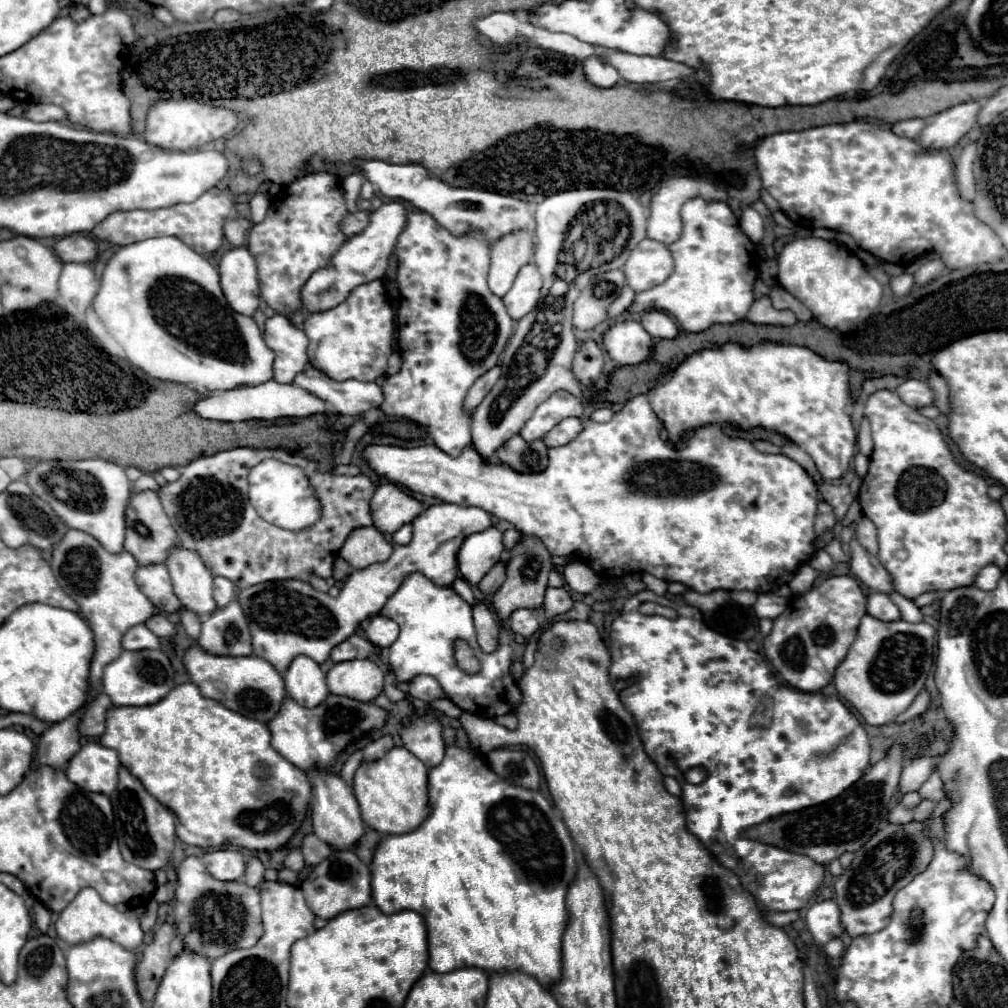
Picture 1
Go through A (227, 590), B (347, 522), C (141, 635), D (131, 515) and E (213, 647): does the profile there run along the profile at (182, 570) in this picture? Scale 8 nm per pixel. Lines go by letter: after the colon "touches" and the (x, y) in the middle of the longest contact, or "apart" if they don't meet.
A: touches (212, 592)
B: touches (200, 557)
C: apart
D: touches (168, 552)
E: touches (210, 613)

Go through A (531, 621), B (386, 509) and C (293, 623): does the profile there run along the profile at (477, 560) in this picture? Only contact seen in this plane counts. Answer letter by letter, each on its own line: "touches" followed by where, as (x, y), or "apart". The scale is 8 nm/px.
A: apart
B: apart
C: touches (462, 543)

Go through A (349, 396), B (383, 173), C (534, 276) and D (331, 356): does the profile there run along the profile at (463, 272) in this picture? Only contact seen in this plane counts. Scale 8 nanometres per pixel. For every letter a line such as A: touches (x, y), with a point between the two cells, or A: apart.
A: touches (382, 396)
B: touches (450, 231)
C: touches (507, 312)
D: touches (396, 326)

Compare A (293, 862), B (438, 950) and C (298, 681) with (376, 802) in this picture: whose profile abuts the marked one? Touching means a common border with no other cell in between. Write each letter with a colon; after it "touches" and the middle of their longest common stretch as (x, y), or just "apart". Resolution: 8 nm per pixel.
A: apart
B: touches (426, 815)
C: apart

